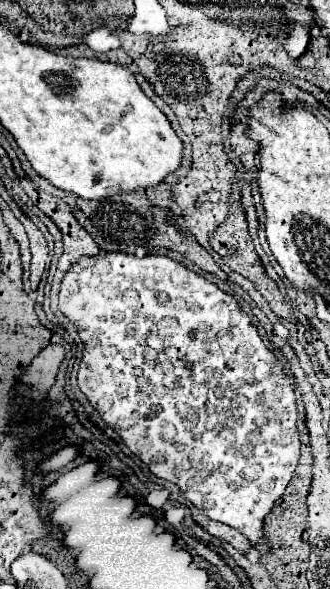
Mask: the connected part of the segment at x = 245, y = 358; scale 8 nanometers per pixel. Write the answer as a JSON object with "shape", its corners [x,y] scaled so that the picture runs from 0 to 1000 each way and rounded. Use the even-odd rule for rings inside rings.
{"shape":[[[300,430],[288,436],[252,436],[227,450],[215,450],[209,463],[185,477],[179,525],[233,555],[245,579],[258,586],[233,647],[239,647],[239,660],[258,667],[258,674],[276,681],[276,688],[288,688],[288,694],[306,701],[312,715],[367,739],[373,752],[458,796],[458,803],[542,823],[561,847],[579,851],[591,861],[603,861],[609,868],[621,868],[621,874],[633,881],[724,898],[785,939],[809,939],[815,922],[803,919],[797,902],[791,902],[797,878],[821,868],[833,851],[858,840],[858,834],[900,793],[900,779],[906,779],[912,756],[906,756],[906,732],[894,722],[900,718],[900,691],[894,691],[882,640],[870,640],[870,633],[858,630],[833,599],[797,582],[761,538],[730,525],[730,518],[712,511],[712,504],[670,494],[652,480],[561,457],[548,447],[536,447],[512,436],[439,433],[421,440],[409,433],[373,433],[373,430]]]}

